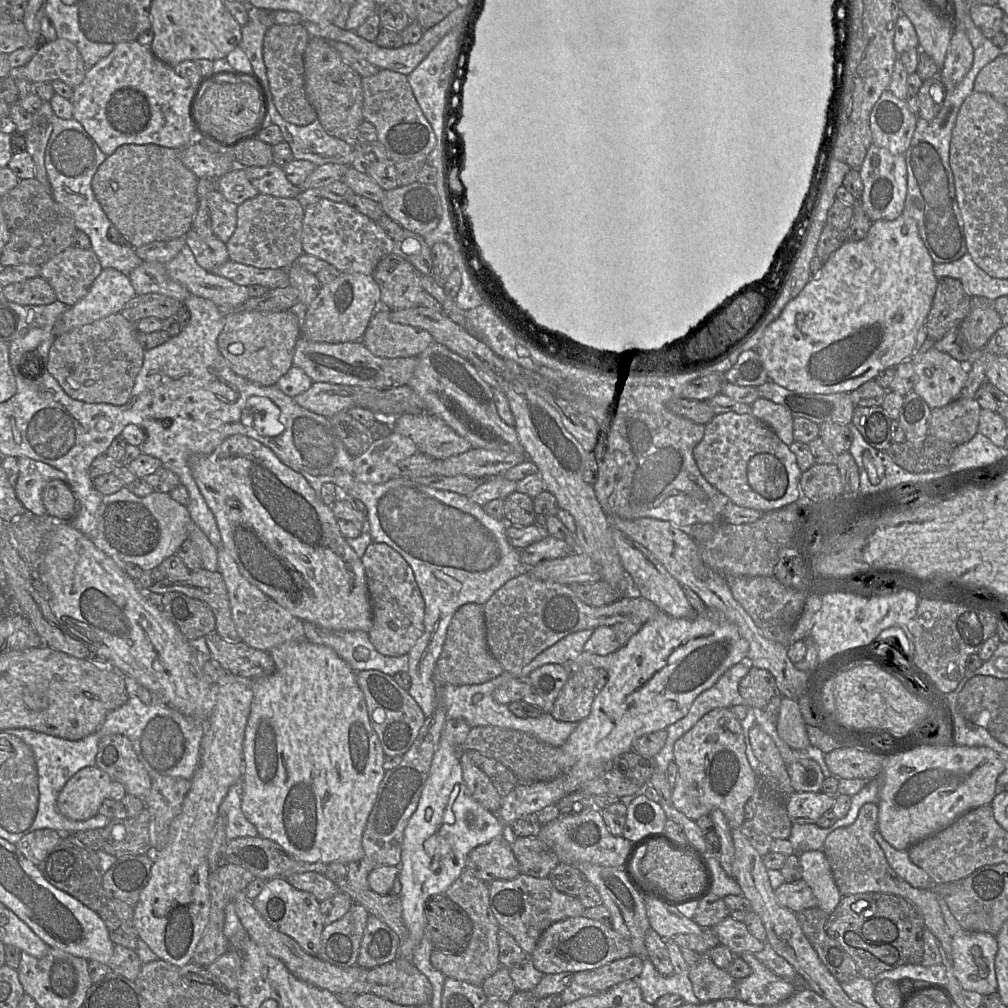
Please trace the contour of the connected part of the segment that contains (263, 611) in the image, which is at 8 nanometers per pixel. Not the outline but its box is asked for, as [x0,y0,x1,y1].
[217,546,307,652]

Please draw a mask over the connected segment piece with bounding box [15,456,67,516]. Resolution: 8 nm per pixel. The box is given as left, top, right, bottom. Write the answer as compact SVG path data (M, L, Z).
M18 457L19 475L15 485L15 493L26 511L36 516L46 514L42 500L45 485L55 479L67 482L66 474L41 461L28 457Z

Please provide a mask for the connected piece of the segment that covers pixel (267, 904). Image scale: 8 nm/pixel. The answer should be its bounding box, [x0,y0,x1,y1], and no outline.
[252,878,325,954]

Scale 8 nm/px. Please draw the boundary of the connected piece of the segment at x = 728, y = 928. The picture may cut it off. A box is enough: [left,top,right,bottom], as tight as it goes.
[703,915,764,956]

